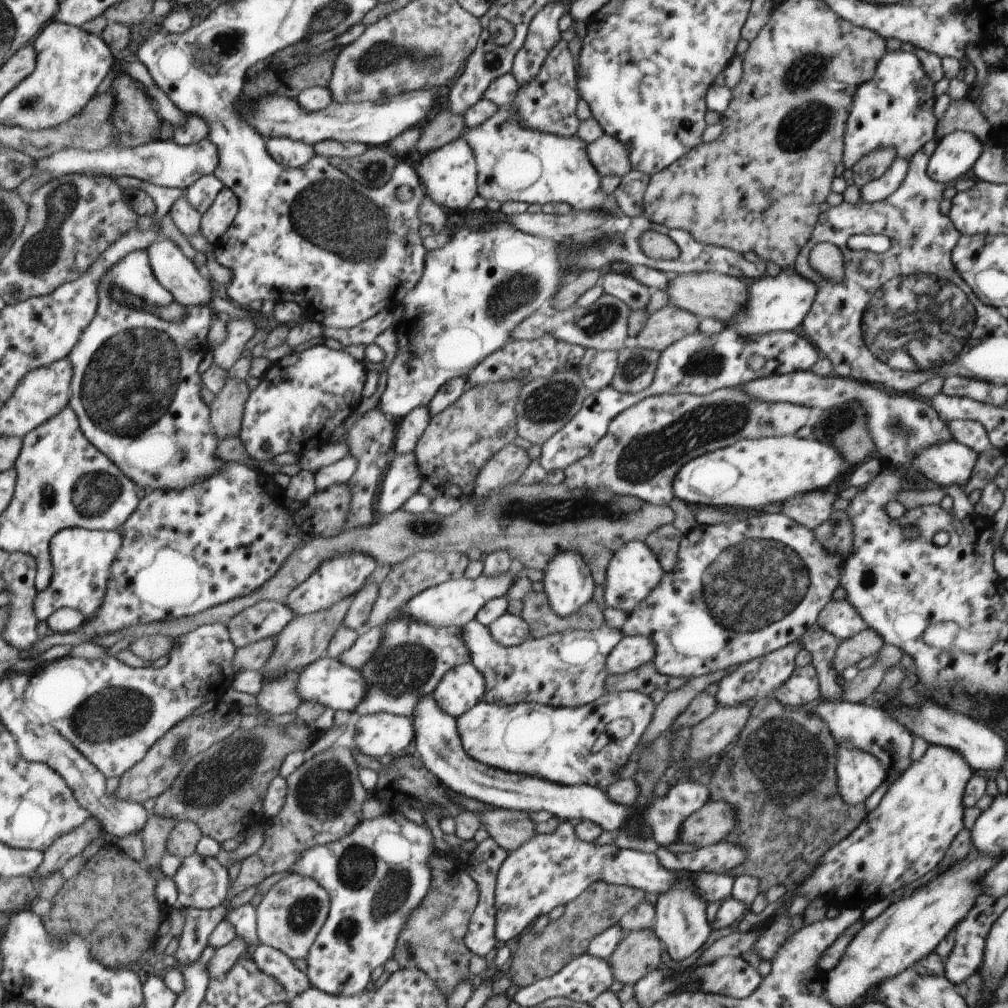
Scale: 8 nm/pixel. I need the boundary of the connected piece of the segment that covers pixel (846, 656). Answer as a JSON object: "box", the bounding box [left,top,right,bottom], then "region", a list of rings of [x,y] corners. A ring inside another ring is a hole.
{"box":[833,626,883,675],"region":[[[867,626],[852,638],[839,641],[833,666],[840,675],[848,666],[856,666],[863,658],[877,654],[883,644],[882,636]]]}

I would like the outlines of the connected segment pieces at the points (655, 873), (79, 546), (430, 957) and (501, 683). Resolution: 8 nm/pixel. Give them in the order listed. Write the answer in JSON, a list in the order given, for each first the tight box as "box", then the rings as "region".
[{"box":[494,820,682,945],"region":[[[560,820],[559,826],[551,834],[537,833],[518,850],[508,853],[496,879],[494,906],[498,942],[513,945],[520,932],[524,932],[535,918],[548,914],[559,904],[572,902],[593,882],[626,885],[660,896],[682,880],[680,872],[664,868],[654,853],[624,849],[616,844],[584,842],[576,836],[574,829],[574,822]]]},{"box":[34,528,122,620],"region":[[[67,528],[52,540],[53,580],[49,588],[38,592],[34,600],[34,614],[38,620],[47,618],[59,608],[70,607],[92,618],[104,602],[108,590],[110,566],[116,560],[122,546],[118,531],[93,531],[82,528]]]},{"box":[393,855,478,996],"region":[[[432,855],[428,868],[432,874],[432,886],[418,908],[408,914],[394,949],[393,958],[399,968],[414,968],[428,974],[430,980],[447,996],[454,988],[474,976],[469,974],[469,960],[473,955],[465,944],[470,918],[478,904],[478,885],[462,866],[457,866],[453,857]]]},{"box":[462,618,624,708],"region":[[[475,618],[462,628],[462,640],[472,664],[484,675],[484,701],[504,706],[536,703],[556,708],[580,708],[604,696],[606,658],[624,638],[621,628],[602,625],[592,630],[570,629],[522,644],[505,647],[492,638],[487,626]]]}]

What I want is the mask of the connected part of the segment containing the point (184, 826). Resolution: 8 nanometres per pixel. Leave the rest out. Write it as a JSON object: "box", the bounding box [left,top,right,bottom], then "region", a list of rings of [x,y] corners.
{"box":[167,821,202,859],"region":[[[177,821],[169,834],[167,853],[181,859],[192,856],[202,837],[201,829],[194,821]]]}

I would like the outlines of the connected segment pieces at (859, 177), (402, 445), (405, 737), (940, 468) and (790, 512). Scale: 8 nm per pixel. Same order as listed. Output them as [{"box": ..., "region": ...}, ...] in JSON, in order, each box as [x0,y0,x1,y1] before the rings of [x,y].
[{"box":[848,148,896,187],"region":[[[880,148],[876,152],[862,156],[848,171],[850,182],[861,187],[880,178],[890,168],[894,158],[896,158],[896,148]]]},{"box":[393,406,430,456],"region":[[[418,406],[397,421],[393,456],[413,452],[422,433],[430,424],[430,419],[428,406]]]},{"box":[354,713,414,760],"region":[[[392,713],[366,714],[361,715],[355,724],[354,743],[356,744],[356,752],[362,752],[366,756],[372,756],[380,760],[383,756],[391,755],[400,752],[406,748],[414,737],[414,729],[411,718]]]},{"box":[912,440,978,488],"region":[[[955,440],[934,444],[912,458],[912,466],[918,470],[919,476],[927,480],[932,486],[942,488],[954,486],[954,484],[958,484],[961,488],[964,487],[972,476],[972,468],[976,462],[978,462],[978,454],[975,450]]]},{"box":[781,490,840,531],"region":[[[814,490],[792,496],[783,503],[781,512],[813,531],[830,518],[830,514],[834,511],[833,504],[838,498],[840,498],[838,491]]]}]

